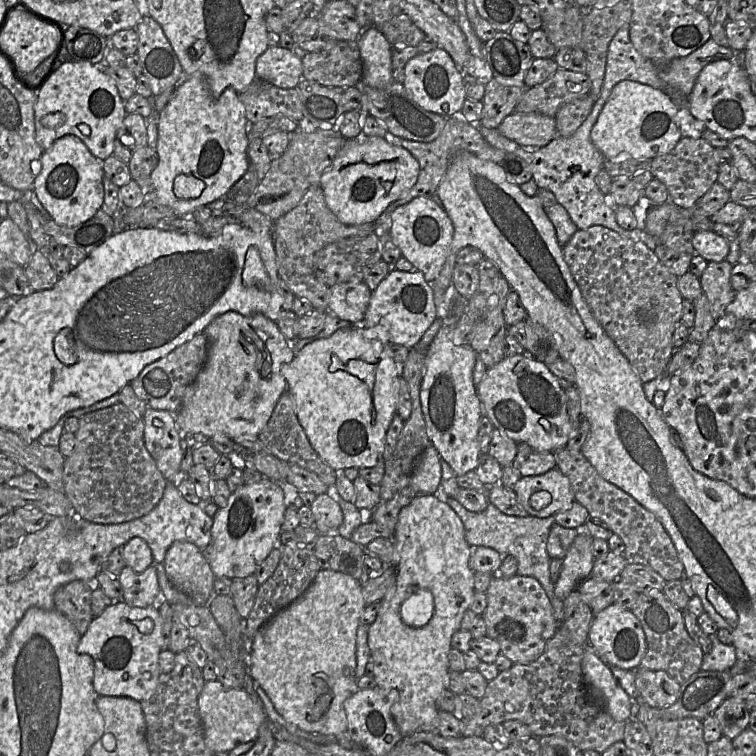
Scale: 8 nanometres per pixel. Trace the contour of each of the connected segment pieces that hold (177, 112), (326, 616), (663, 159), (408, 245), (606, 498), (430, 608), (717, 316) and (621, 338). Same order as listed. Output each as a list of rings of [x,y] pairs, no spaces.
[[[185,76],[176,87],[171,100],[159,112],[156,152],[158,162],[150,175],[151,187],[158,201],[187,215],[193,210],[223,198],[229,189],[247,172],[248,120],[238,93],[227,88],[219,98],[214,98],[201,76]]]
[[[320,570],[308,589],[294,602],[280,610],[270,618],[255,634],[251,641],[249,650],[249,667],[248,674],[254,681],[258,682],[260,687],[265,691],[275,710],[285,719],[286,722],[298,727],[309,733],[319,733],[322,735],[339,736],[347,732],[347,719],[344,710],[344,702],[358,688],[356,686],[356,637],[360,625],[360,617],[366,606],[363,597],[363,587],[352,576],[334,571]]]
[[[682,137],[667,154],[650,161],[650,172],[654,179],[665,184],[669,201],[680,208],[692,209],[698,200],[717,182],[719,164],[715,159],[714,147],[702,137]]]
[[[420,196],[392,212],[388,234],[400,249],[402,257],[420,271],[427,282],[432,282],[441,272],[450,253],[454,226],[447,212],[431,197]]]
[[[565,446],[553,453],[557,460],[556,468],[570,481],[575,502],[587,509],[590,518],[601,519],[623,540],[623,557],[627,564],[648,566],[666,581],[680,580],[685,572],[683,563],[671,537],[655,515],[628,493],[603,479],[581,451],[569,450]]]
[[[425,588],[416,590],[400,607],[402,621],[414,627],[426,625],[434,613],[434,598]]]
[[[727,261],[708,262],[699,278],[702,292],[707,296],[716,323],[727,314],[727,308],[737,292],[730,282],[732,268],[733,265]]]
[[[593,227],[587,230],[579,229],[569,242],[563,246],[563,256],[593,316],[602,326],[606,334],[614,341],[621,353],[627,358],[640,380],[645,383],[661,378],[666,372],[667,366],[676,351],[673,345],[673,333],[675,327],[677,324],[682,323],[681,317],[684,299],[677,286],[678,277],[663,266],[654,252],[651,251],[645,244],[621,237],[616,232],[604,227]]]

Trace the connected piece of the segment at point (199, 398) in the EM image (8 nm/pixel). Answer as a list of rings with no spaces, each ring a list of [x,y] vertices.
[[[234,311],[214,318],[203,333],[208,341],[207,358],[196,379],[188,387],[181,408],[175,414],[176,424],[184,433],[202,433],[210,439],[226,436],[231,440],[256,441],[279,398],[287,391],[287,382],[281,374],[281,368],[296,355],[293,350],[295,340],[286,339],[276,323],[262,314],[243,316]]]

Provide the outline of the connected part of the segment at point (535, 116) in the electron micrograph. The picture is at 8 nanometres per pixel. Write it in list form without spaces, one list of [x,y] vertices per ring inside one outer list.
[[[514,112],[497,130],[522,146],[532,147],[544,147],[558,136],[554,117],[539,113]]]

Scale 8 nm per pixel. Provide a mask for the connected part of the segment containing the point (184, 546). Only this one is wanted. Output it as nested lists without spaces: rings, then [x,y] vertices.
[[[174,542],[162,562],[170,582],[195,604],[208,605],[215,575],[202,551],[193,543]]]

